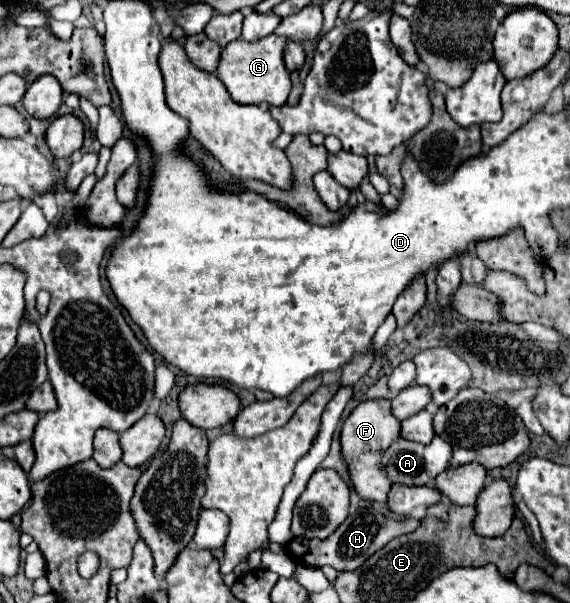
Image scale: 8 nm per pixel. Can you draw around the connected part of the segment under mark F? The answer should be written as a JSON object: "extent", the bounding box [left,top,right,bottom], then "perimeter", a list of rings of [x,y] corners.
{"extent":[341,400,401,502],"perimeter":[[[369,400],[361,402],[343,422],[341,430],[341,454],[347,460],[351,488],[361,500],[369,502],[385,502],[387,492],[391,488],[391,482],[385,476],[385,470],[381,468],[381,452],[399,438],[399,426],[401,422],[391,416],[389,400]]]}

